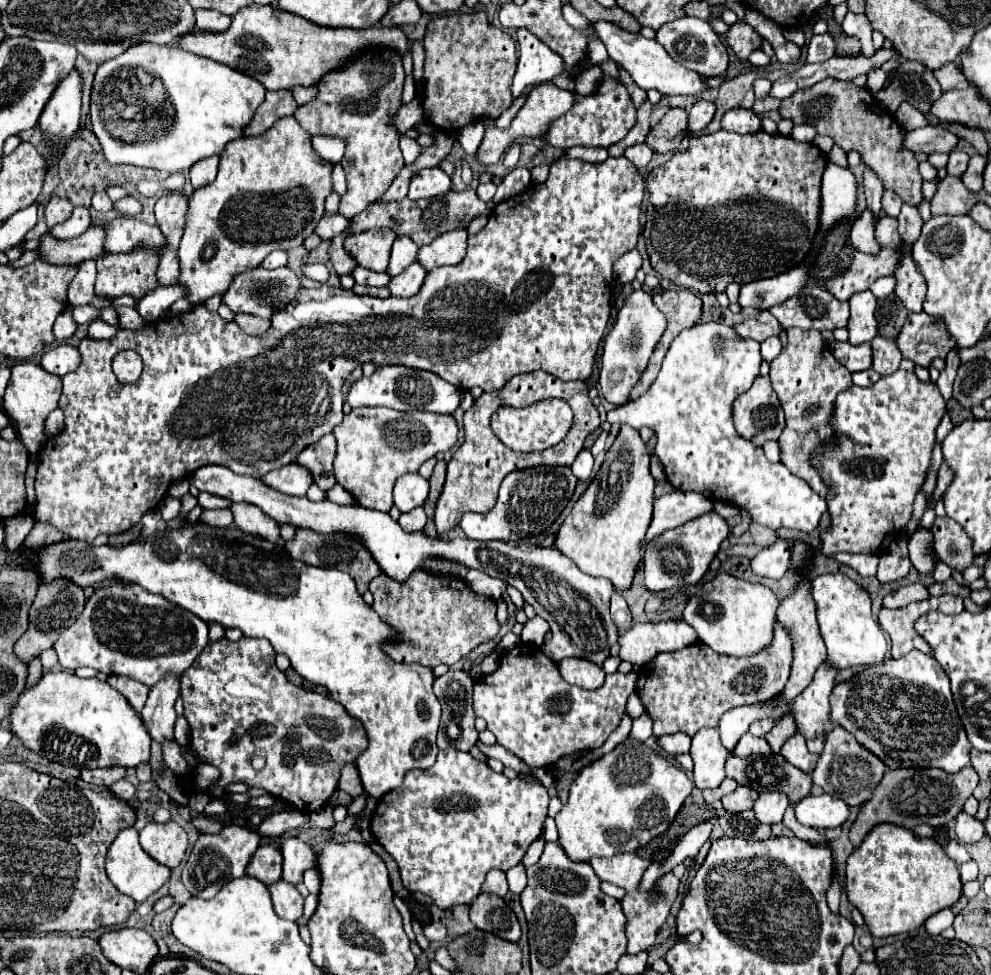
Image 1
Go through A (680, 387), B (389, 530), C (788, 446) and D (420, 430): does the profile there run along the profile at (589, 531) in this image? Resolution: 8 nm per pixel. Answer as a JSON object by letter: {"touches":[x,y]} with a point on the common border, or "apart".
{"A":{"touches":[630,425]},"B":{"touches":[582,570]},"C":"apart","D":"apart"}

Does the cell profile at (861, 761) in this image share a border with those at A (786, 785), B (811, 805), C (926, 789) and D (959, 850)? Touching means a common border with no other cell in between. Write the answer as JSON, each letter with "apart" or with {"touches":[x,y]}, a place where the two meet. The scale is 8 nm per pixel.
{"A":{"touches":[811,781]},"B":{"touches":[836,797]},"C":{"touches":[874,788]},"D":"apart"}

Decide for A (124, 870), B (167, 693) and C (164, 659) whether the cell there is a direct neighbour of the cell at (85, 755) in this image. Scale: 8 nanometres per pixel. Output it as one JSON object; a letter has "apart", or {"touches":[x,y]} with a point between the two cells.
{"A":"apart","B":{"touches":[147,731]},"C":{"touches":[67,670]}}

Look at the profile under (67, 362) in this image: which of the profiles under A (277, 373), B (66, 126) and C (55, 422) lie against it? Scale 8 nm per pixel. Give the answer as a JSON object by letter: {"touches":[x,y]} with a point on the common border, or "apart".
{"A":{"touches":[77,367]},"B":"apart","C":"apart"}

